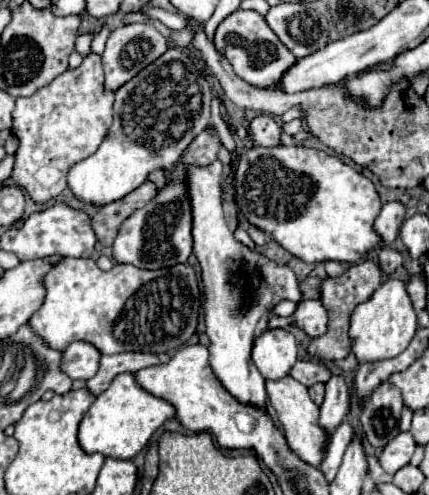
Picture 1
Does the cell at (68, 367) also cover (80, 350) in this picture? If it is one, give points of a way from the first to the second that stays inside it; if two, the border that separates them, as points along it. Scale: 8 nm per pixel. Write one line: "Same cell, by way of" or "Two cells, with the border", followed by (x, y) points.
Same cell, by way of (80, 363)

